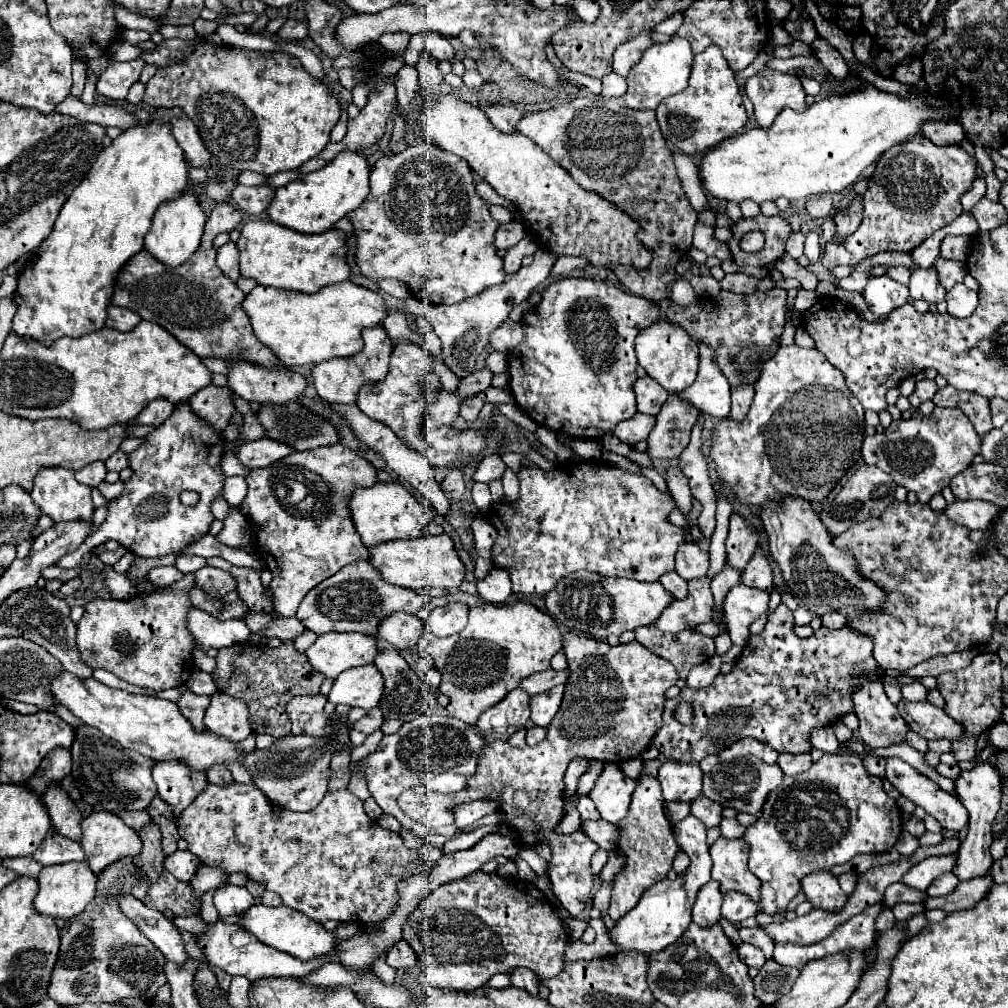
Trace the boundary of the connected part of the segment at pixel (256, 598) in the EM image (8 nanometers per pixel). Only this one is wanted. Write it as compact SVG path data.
M210 557L208 565L224 569L224 571L228 571L236 579L236 583L238 583L236 591L240 593L240 599L246 601L250 611L262 611L262 613L270 613L272 611L272 603L266 597L262 599L264 585L260 583L260 573L256 569L236 567L236 565L224 561L222 557Z

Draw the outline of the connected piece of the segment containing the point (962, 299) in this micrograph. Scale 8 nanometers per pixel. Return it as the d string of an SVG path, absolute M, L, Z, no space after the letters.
M960 283L958 287L952 287L946 293L946 303L948 303L948 313L958 317L958 319L966 319L976 311L978 305L978 293L970 291L964 283Z

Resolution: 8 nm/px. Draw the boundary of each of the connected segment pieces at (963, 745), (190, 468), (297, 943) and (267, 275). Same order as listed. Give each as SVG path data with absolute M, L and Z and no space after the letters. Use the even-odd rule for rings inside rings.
M980 653L966 669L945 672L936 677L936 689L946 701L944 711L964 727L962 737L952 741L952 753L958 761L970 761L976 757L978 737L990 729L1002 717L1002 663L996 653Z
M190 405L178 407L170 419L166 419L166 423L146 437L146 443L138 451L130 453L130 467L134 469L134 475L124 483L124 491L110 501L108 517L98 531L88 535L76 551L66 553L54 565L72 569L80 565L84 553L106 541L116 541L138 557L164 557L170 553L182 553L188 545L202 539L214 521L210 501L222 495L222 485L226 479L220 469L222 455L224 439L212 427L208 427L190 409ZM182 491L198 493L200 501L194 507L184 507L180 503Z
M252 905L246 913L240 915L240 927L256 935L262 943L280 949L284 953L290 953L302 961L310 961L320 955L336 955L336 937L334 933L326 931L320 923L310 921L300 911L294 911L290 907L266 907L266 905Z
M248 221L240 231L236 247L240 251L240 273L264 287L316 293L326 285L340 283L350 277L346 263L346 235L338 229L330 229L320 235L304 235L274 221Z

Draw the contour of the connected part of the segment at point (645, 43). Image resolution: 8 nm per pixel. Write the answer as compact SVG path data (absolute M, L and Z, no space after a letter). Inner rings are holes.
M646 31L646 33L640 33L638 37L626 41L624 45L620 45L616 51L614 51L614 63L612 63L612 71L620 77L628 77L630 73L630 67L634 67L634 63L638 63L638 59L642 59L642 53L652 45L652 39L650 39L650 33L652 31Z

